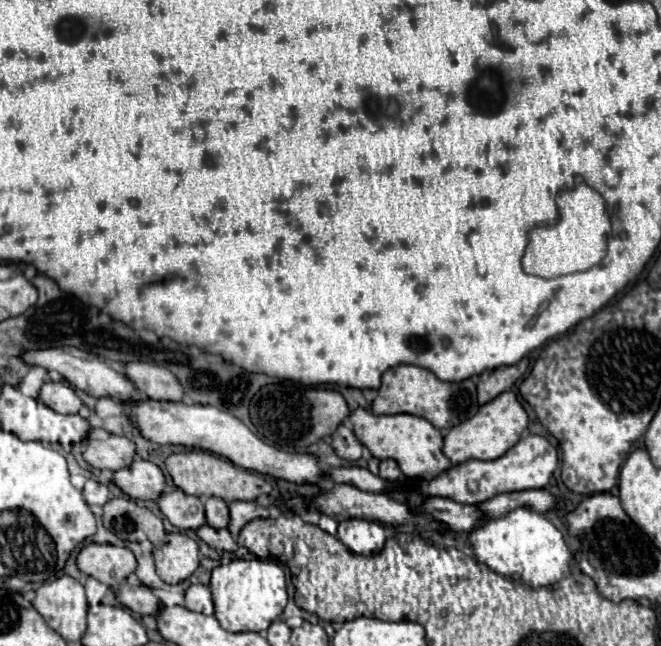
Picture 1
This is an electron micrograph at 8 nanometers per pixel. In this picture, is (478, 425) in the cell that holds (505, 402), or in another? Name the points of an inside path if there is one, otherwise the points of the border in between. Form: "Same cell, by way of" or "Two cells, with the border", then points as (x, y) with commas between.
Same cell, by way of (482, 412)

